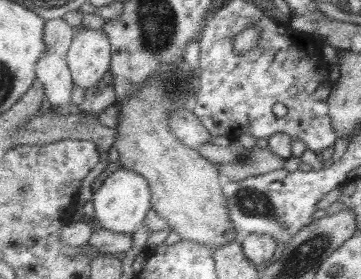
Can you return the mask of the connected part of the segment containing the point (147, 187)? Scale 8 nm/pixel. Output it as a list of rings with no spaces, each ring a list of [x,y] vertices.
[[[125,167],[113,172],[93,197],[96,219],[102,222],[103,228],[111,231],[134,234],[154,210],[154,192],[150,180]]]

